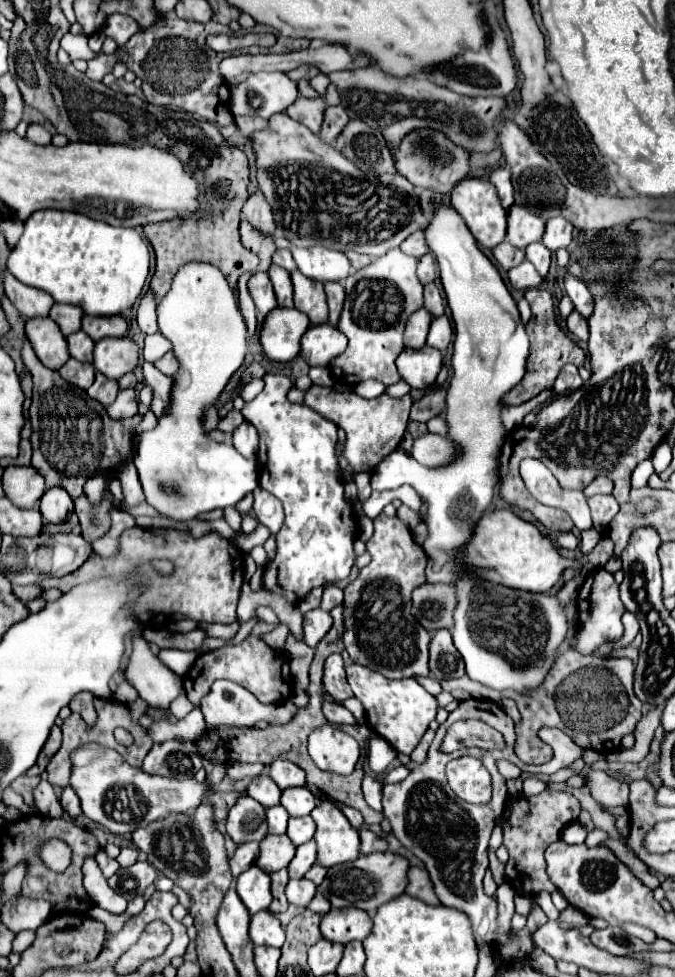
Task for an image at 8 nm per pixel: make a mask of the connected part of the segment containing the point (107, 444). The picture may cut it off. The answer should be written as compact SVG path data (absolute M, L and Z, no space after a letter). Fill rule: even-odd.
M25 341L21 351L23 363L33 375L33 405L29 409L33 435L33 467L45 477L47 487L63 487L75 499L81 495L87 479L101 473L115 473L119 467L133 459L135 453L135 425L141 423L141 415L131 419L113 421L105 407L91 399L87 391L69 385L61 379L57 371L43 367L31 349L29 341ZM129 457L129 459L127 459Z

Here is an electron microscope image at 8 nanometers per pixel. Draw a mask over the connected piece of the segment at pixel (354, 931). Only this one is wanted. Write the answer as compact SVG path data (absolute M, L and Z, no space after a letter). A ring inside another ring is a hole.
M345 907L345 909L331 909L321 919L321 933L325 939L335 943L349 943L349 941L363 941L371 933L373 921L367 911Z

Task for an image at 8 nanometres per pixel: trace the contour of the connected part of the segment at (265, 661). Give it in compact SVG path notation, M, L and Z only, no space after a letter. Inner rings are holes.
M249 635L247 639L243 639L235 647L221 647L221 649L213 649L213 651L203 653L193 663L191 671L187 671L185 689L187 689L189 701L195 707L199 707L199 699L203 699L203 695L207 695L213 681L229 679L229 681L239 683L247 691L251 691L261 703L275 703L275 701L285 699L285 685L289 683L289 675L287 675L287 681L283 679L285 673L287 673L287 657L285 657L285 653L271 649L261 639Z

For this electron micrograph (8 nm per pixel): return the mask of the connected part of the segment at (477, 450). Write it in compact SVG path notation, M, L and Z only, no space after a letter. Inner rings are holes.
M441 199L433 203L433 209L435 213L425 227L425 239L427 247L437 257L441 283L455 323L453 377L447 393L445 421L449 423L447 437L459 445L461 455L451 465L429 469L403 449L395 449L375 467L375 473L371 473L371 487L375 491L385 491L407 483L427 501L425 523L429 525L429 537L423 543L423 549L439 569L449 553L471 539L475 521L491 505L493 487L497 485L497 459L507 435L507 429L501 423L501 397L525 375L529 337L499 271L481 253L465 221Z

